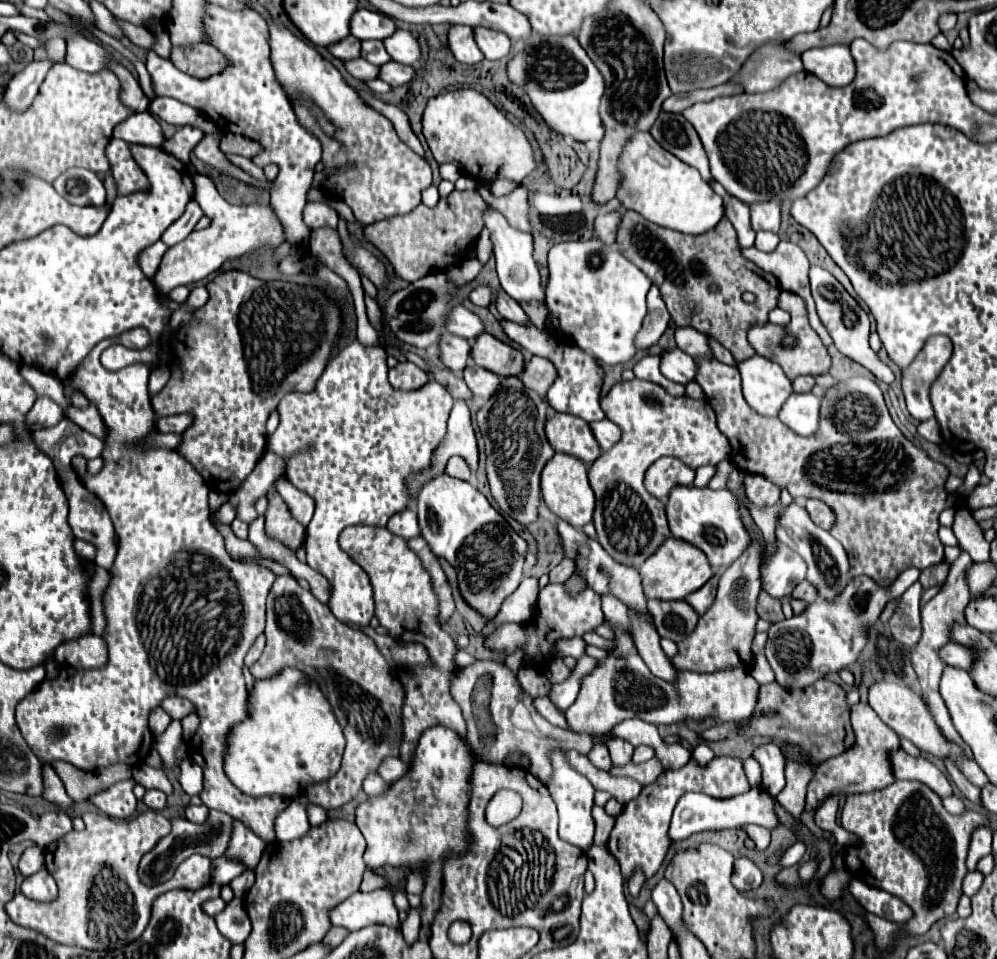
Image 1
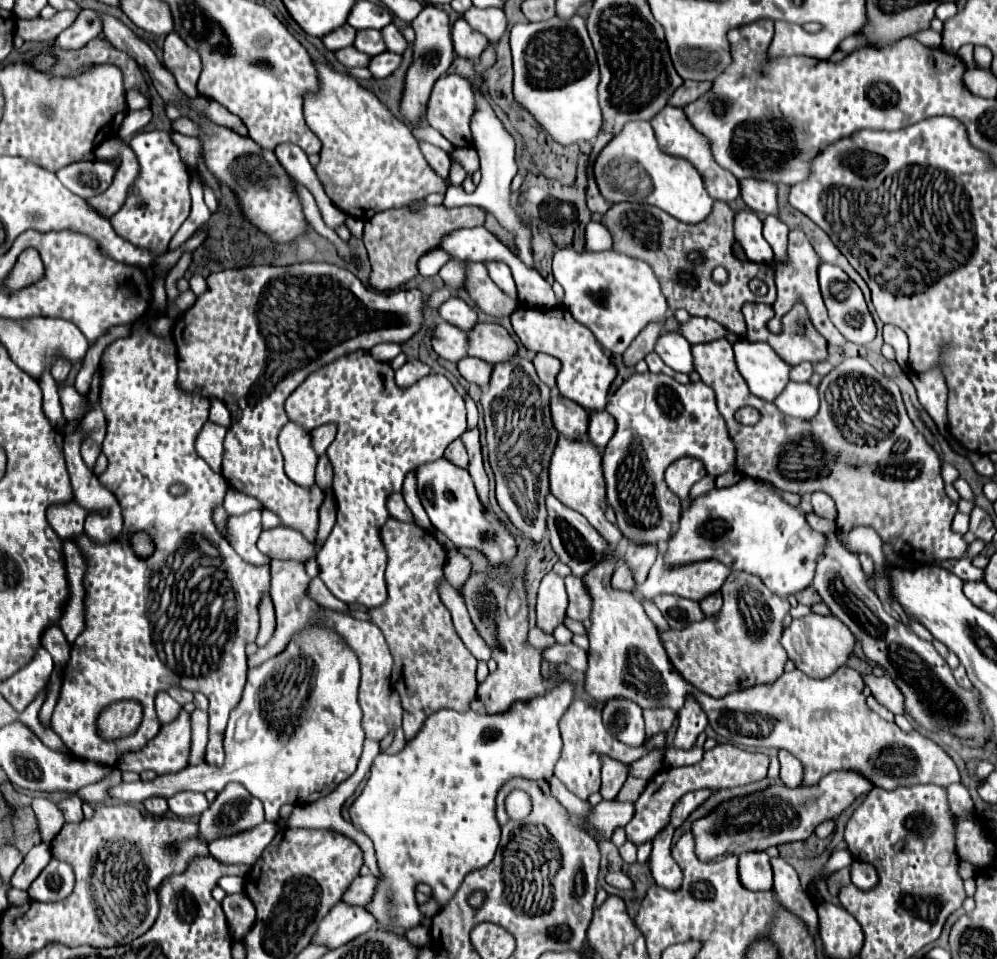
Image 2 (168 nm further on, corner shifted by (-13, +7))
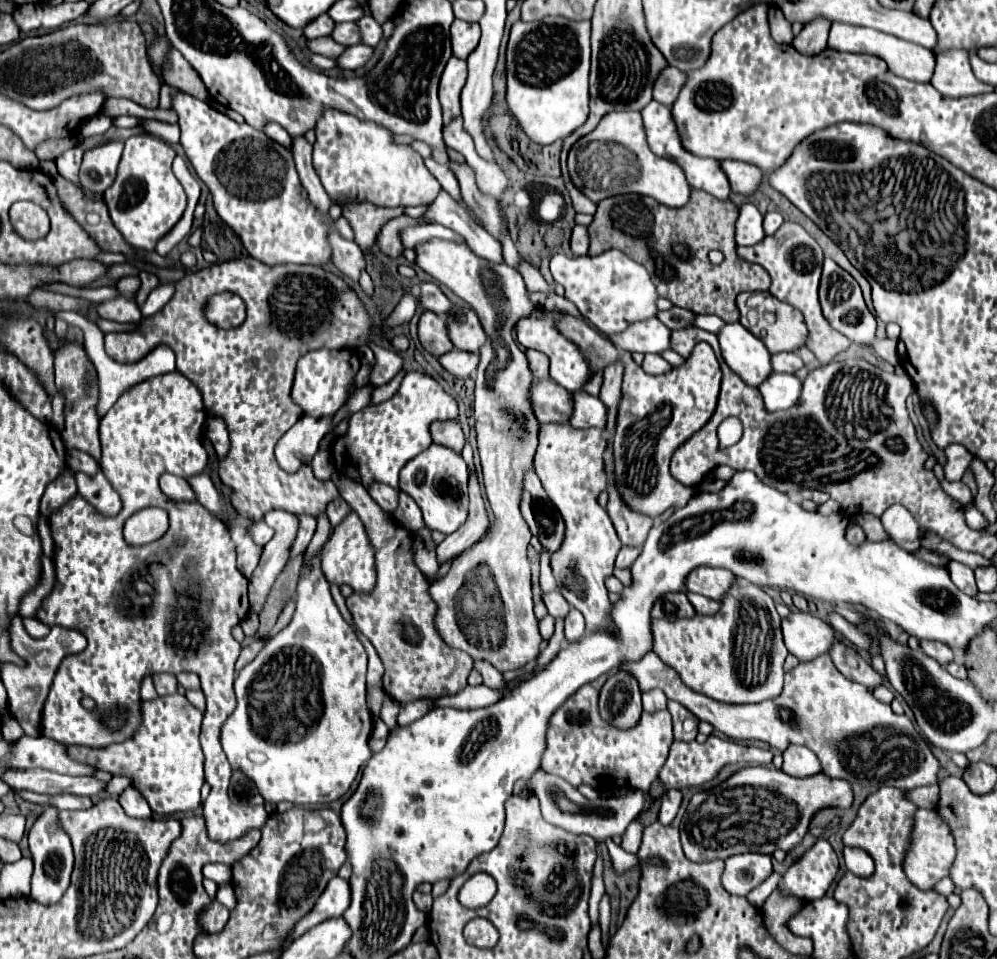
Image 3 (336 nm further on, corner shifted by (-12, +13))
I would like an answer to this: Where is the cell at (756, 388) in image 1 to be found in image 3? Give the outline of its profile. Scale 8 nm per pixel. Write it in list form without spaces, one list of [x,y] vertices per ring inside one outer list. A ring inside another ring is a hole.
[[[739,322],[725,324],[717,332],[725,364],[749,386],[759,386],[771,374],[771,354],[757,336]]]

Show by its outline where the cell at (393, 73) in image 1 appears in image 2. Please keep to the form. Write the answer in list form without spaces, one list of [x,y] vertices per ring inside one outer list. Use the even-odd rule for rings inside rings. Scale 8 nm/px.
[[[382,52],[372,58],[368,68],[374,74],[374,78],[388,78],[390,74],[394,74],[400,68],[400,64],[402,64],[402,56],[394,54],[394,52]]]

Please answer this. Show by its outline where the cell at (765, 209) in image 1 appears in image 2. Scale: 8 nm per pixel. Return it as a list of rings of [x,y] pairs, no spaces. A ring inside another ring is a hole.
[[[746,178],[740,182],[740,186],[742,186],[740,194],[750,210],[778,216],[778,188],[774,184]]]

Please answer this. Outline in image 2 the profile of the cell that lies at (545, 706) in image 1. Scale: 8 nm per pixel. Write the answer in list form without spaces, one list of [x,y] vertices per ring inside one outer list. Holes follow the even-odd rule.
[[[602,756],[602,788],[600,794],[606,800],[616,798],[616,794],[620,792],[624,780],[628,776],[628,766],[622,762],[614,762],[608,756]]]

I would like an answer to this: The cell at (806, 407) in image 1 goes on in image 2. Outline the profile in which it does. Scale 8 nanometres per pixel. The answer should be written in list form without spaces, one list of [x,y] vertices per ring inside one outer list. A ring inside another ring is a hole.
[[[790,382],[786,390],[774,400],[774,404],[788,416],[810,420],[818,414],[818,408],[820,408],[818,388],[814,388],[808,382],[802,382],[802,384]]]

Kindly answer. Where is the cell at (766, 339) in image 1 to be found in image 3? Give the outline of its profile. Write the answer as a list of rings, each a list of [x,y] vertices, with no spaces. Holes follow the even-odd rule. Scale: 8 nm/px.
[[[743,292],[737,296],[737,308],[741,312],[741,324],[761,342],[765,348],[771,350],[771,354],[777,352],[795,352],[805,344],[807,338],[807,326],[803,322],[803,314],[795,310],[793,306],[787,306],[785,302],[779,302],[769,292]]]

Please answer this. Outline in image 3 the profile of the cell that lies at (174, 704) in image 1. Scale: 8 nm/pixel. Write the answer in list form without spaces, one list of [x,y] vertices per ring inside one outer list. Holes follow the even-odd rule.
[[[153,674],[153,684],[155,684],[155,690],[159,696],[177,692],[177,680],[173,674]]]

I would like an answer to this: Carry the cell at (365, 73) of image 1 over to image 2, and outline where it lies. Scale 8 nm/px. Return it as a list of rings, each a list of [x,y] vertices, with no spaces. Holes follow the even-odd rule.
[[[354,46],[338,50],[338,52],[336,52],[336,58],[338,58],[344,66],[348,66],[348,68],[356,68],[356,66],[366,68],[366,66],[370,64],[370,60],[372,60],[372,58],[366,56],[364,52],[358,52]]]

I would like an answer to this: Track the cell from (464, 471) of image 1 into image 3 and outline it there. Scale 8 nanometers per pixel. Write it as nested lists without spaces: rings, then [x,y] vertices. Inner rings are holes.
[[[451,420],[451,422],[433,422],[431,434],[433,434],[433,442],[435,444],[449,446],[455,452],[463,450],[465,436],[463,436],[463,430],[461,430],[461,426],[459,426],[457,420]]]

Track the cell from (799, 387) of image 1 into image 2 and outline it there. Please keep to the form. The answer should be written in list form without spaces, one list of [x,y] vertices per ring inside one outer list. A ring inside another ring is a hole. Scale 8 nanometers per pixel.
[[[802,362],[802,364],[792,368],[790,380],[794,380],[794,382],[808,382],[812,378],[812,374],[814,374],[814,366],[810,362]]]

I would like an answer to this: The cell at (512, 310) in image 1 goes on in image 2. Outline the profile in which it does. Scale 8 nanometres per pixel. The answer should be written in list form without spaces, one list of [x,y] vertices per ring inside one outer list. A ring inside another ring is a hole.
[[[486,262],[488,266],[488,272],[490,272],[490,278],[496,282],[496,286],[500,286],[510,298],[518,300],[518,290],[516,290],[516,282],[512,278],[512,272],[506,264],[502,262]]]

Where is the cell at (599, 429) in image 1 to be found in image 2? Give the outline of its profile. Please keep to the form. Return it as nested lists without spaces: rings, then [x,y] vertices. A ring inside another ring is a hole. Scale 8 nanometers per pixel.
[[[606,410],[590,412],[590,424],[588,426],[590,426],[588,436],[598,446],[606,446],[616,432],[616,420]]]

